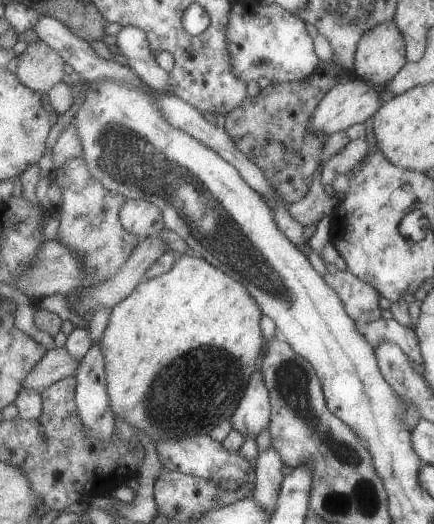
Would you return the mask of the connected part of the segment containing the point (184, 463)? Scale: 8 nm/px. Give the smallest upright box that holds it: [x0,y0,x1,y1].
[159,435,255,485]

